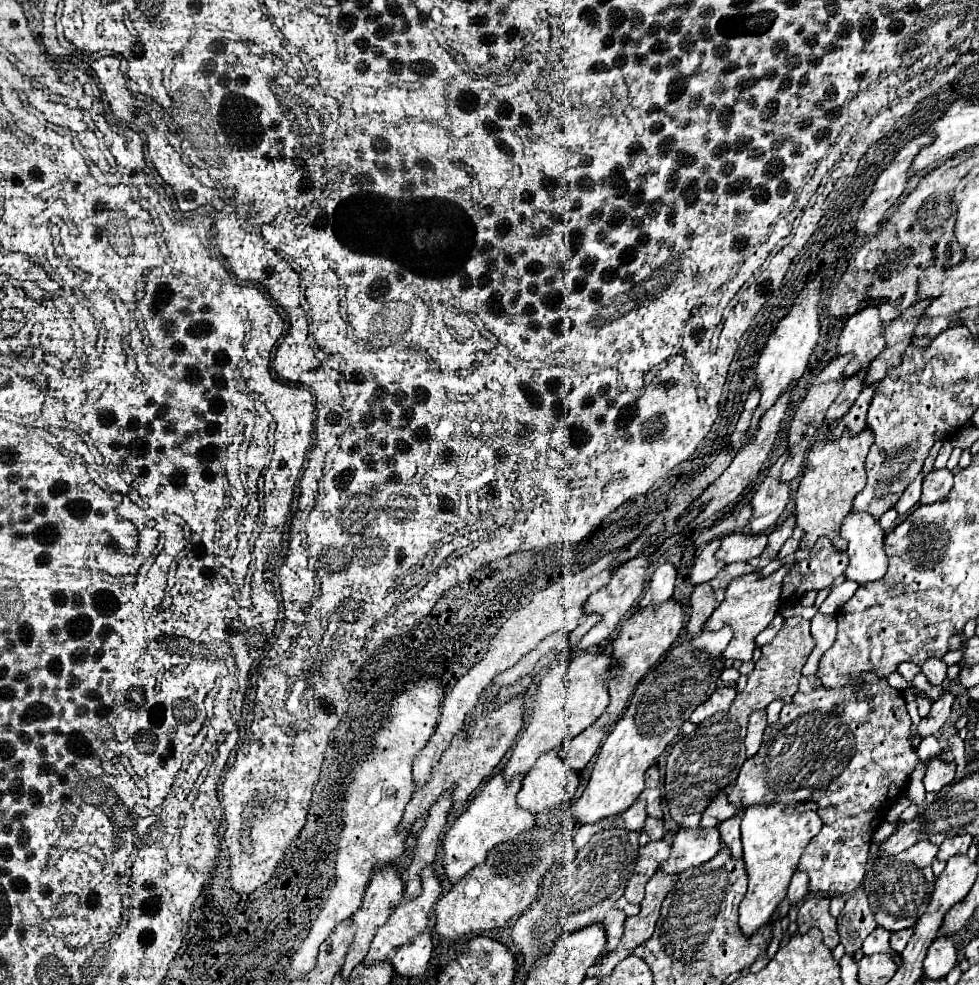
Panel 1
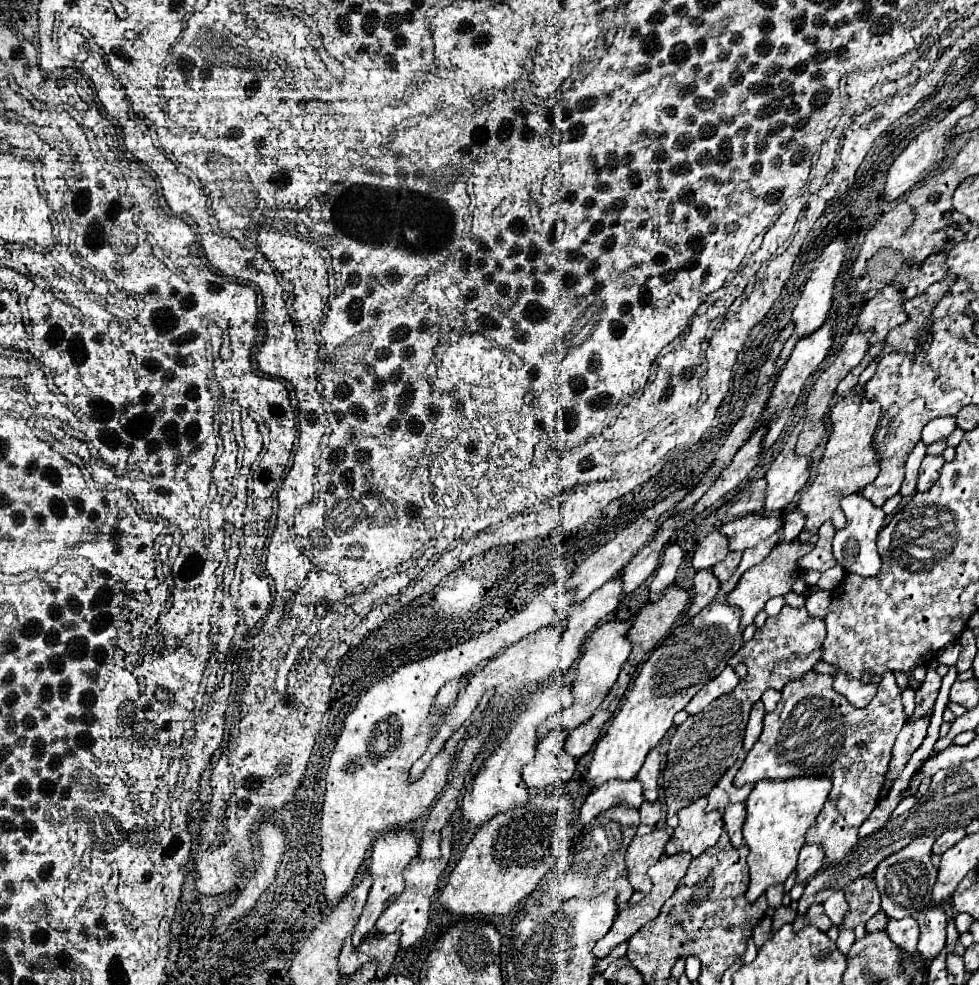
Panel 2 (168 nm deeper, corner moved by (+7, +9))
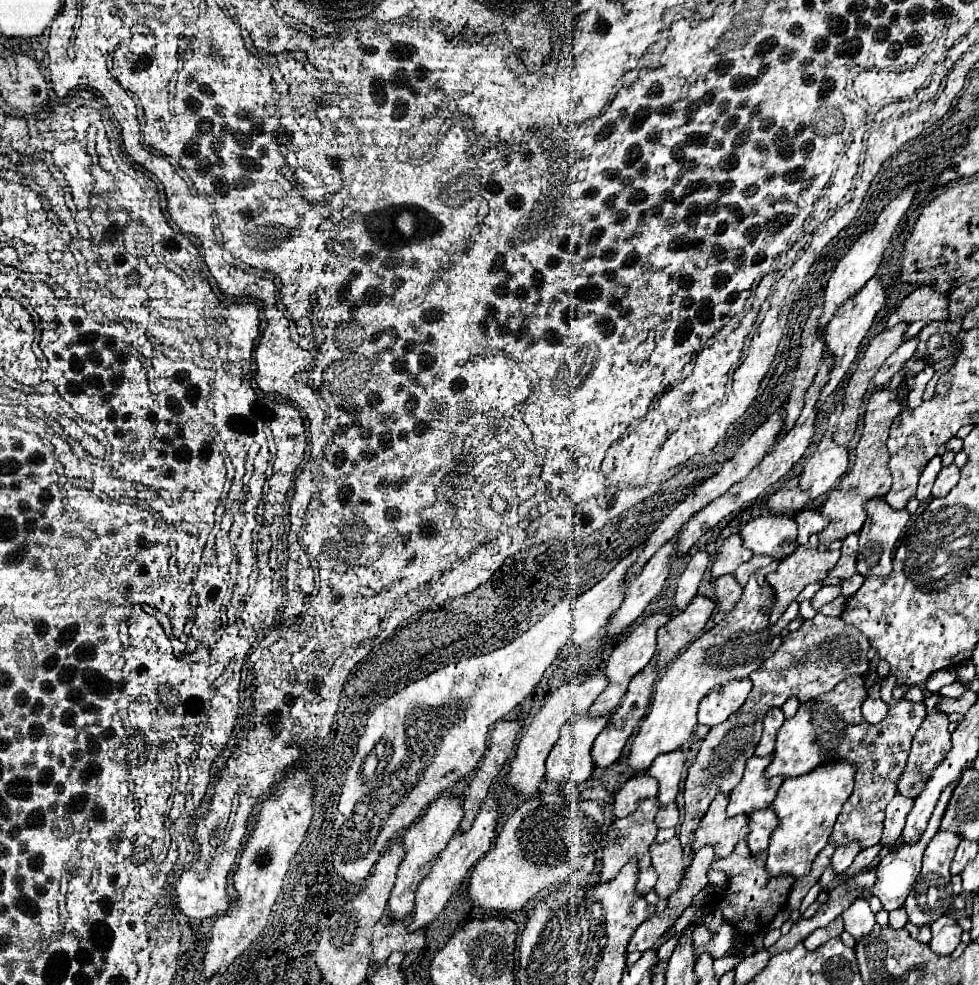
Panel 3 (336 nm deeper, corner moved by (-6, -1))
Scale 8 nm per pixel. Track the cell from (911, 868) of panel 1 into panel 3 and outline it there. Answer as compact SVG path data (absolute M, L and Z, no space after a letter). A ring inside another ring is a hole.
M936 833L934 839L928 843L922 859L922 871L916 877L916 883L910 891L910 895L904 901L904 909L908 913L908 921L914 925L930 925L936 919L940 919L954 903L952 887L950 887L950 861L960 843L960 835L956 833Z

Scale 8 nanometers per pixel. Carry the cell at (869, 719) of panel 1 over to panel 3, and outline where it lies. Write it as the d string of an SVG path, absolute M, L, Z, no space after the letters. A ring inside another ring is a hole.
M848 677L828 691L828 695L802 703L798 713L784 721L778 731L774 759L766 767L764 777L798 777L814 771L820 765L838 761L852 763L856 767L854 789L844 803L828 841L834 845L856 841L862 849L870 847L882 839L884 809L898 791L896 785L904 771L912 737L924 721L924 715L924 703L900 699L892 701L888 715L880 723L872 725L860 713L860 677Z

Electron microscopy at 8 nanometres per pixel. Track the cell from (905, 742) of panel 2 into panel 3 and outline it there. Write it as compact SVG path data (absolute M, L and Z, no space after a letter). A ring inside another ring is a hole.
M894 795L894 799L886 807L886 819L884 819L884 835L882 835L882 845L888 845L898 839L898 835L904 829L906 815L912 809L914 799L904 797L904 795Z

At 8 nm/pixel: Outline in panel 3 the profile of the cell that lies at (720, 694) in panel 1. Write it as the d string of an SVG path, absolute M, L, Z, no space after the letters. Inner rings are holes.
M748 677L728 681L716 687L710 695L706 695L700 701L698 723L708 725L708 727L722 723L732 711L738 711L742 707L750 691L752 691L752 681Z

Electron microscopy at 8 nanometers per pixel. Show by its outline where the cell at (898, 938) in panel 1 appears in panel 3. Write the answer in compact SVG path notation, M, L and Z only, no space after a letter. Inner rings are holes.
M906 923L906 929L912 939L920 943L930 943L930 927L912 927L912 923Z

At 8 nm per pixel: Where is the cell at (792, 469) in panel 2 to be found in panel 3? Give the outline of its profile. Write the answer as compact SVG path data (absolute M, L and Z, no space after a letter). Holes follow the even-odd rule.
M828 420L827 429L822 437L822 441L814 447L812 455L808 457L808 461L804 463L804 469L800 473L800 489L802 491L808 491L810 493L810 499L816 499L824 493L828 493L836 481L840 479L840 475L848 469L848 449L846 447L840 447L840 445L834 445L828 441Z

